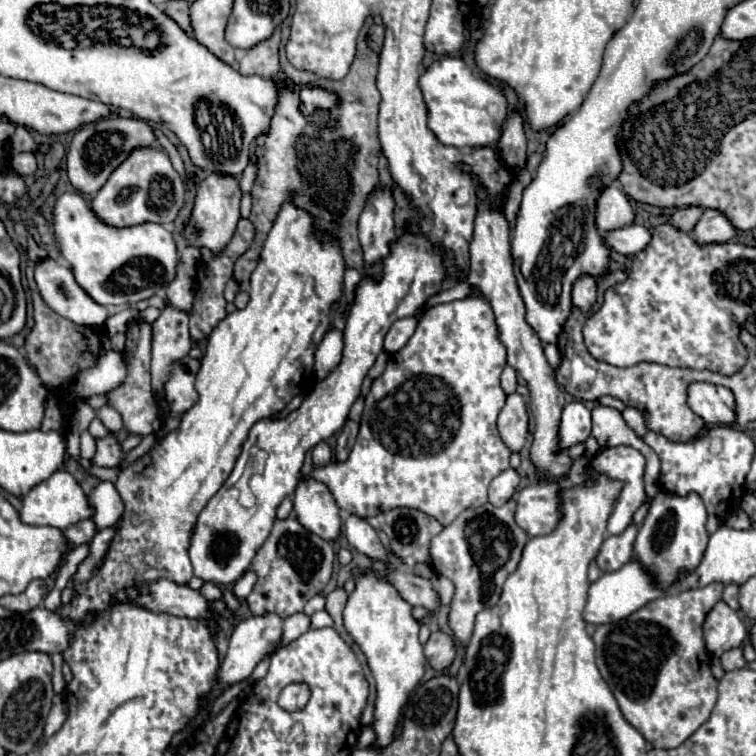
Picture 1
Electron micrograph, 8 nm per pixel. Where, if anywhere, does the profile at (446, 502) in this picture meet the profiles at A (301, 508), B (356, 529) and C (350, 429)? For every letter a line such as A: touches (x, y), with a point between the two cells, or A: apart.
A: touches (329, 491)
B: touches (357, 515)
C: touches (351, 448)

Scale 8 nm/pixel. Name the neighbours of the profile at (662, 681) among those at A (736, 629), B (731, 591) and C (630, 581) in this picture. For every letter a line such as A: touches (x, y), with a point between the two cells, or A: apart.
A: touches (703, 630)
B: touches (722, 593)
C: touches (631, 613)

